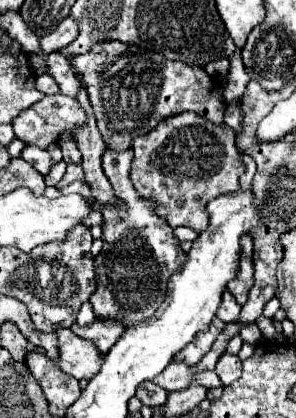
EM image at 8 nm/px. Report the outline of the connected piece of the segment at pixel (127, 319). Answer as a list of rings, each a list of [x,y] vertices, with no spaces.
[[[131,148],[123,152],[105,150],[103,156],[103,170],[113,186],[115,198],[119,198],[123,206],[101,206],[103,250],[95,258],[97,290],[89,300],[93,304],[95,316],[117,318],[117,322],[125,322],[125,326],[149,318],[157,310],[157,306],[161,306],[171,274],[179,272],[181,266],[187,262],[187,254],[179,246],[173,228],[165,222],[163,216],[155,214],[157,206],[151,200],[141,198],[131,186],[131,158]]]

